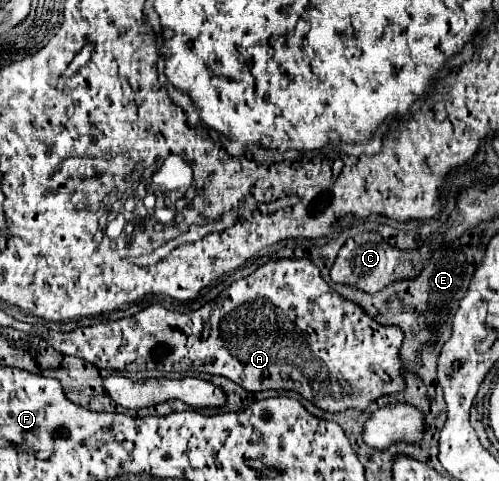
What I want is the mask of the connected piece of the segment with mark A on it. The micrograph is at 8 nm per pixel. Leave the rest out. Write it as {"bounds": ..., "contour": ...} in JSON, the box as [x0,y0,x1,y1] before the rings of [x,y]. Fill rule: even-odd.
{"bounds":[37,259,405,413],"contour":[[[279,259],[261,265],[249,277],[231,283],[221,295],[197,311],[169,311],[161,305],[151,305],[137,315],[93,325],[81,327],[71,333],[55,333],[45,327],[37,327],[39,333],[55,351],[63,355],[73,355],[85,359],[97,369],[109,371],[149,371],[157,369],[161,373],[171,373],[173,369],[195,369],[209,375],[221,375],[247,391],[265,391],[279,389],[279,373],[283,367],[291,367],[289,375],[297,385],[297,391],[305,399],[309,397],[309,385],[313,389],[313,403],[329,413],[337,413],[343,409],[359,409],[365,411],[377,397],[387,393],[405,391],[403,377],[403,361],[401,361],[401,343],[403,331],[395,325],[381,325],[371,319],[363,307],[357,303],[343,299],[335,289],[331,289],[323,277],[319,267],[313,265],[311,259]],[[303,343],[311,343],[311,351],[303,347]]]}

